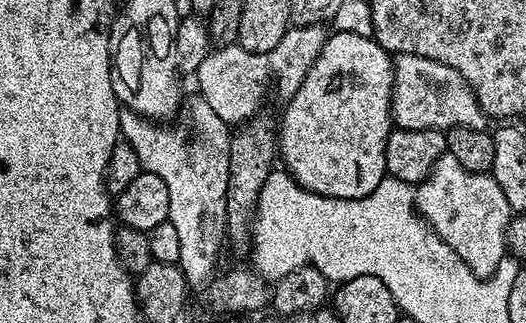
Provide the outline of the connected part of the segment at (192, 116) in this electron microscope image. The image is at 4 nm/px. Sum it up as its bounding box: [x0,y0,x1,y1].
[120,94,232,286]

